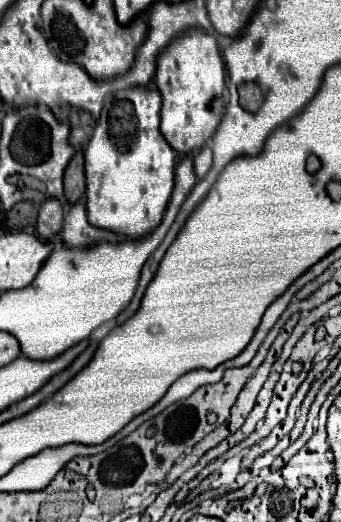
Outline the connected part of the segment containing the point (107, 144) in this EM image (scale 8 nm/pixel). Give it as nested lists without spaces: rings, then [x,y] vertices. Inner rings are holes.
[[[129,87],[105,99],[91,141],[85,147],[87,215],[95,227],[105,227],[139,239],[163,219],[173,191],[175,151],[159,131],[161,93],[149,87]]]

